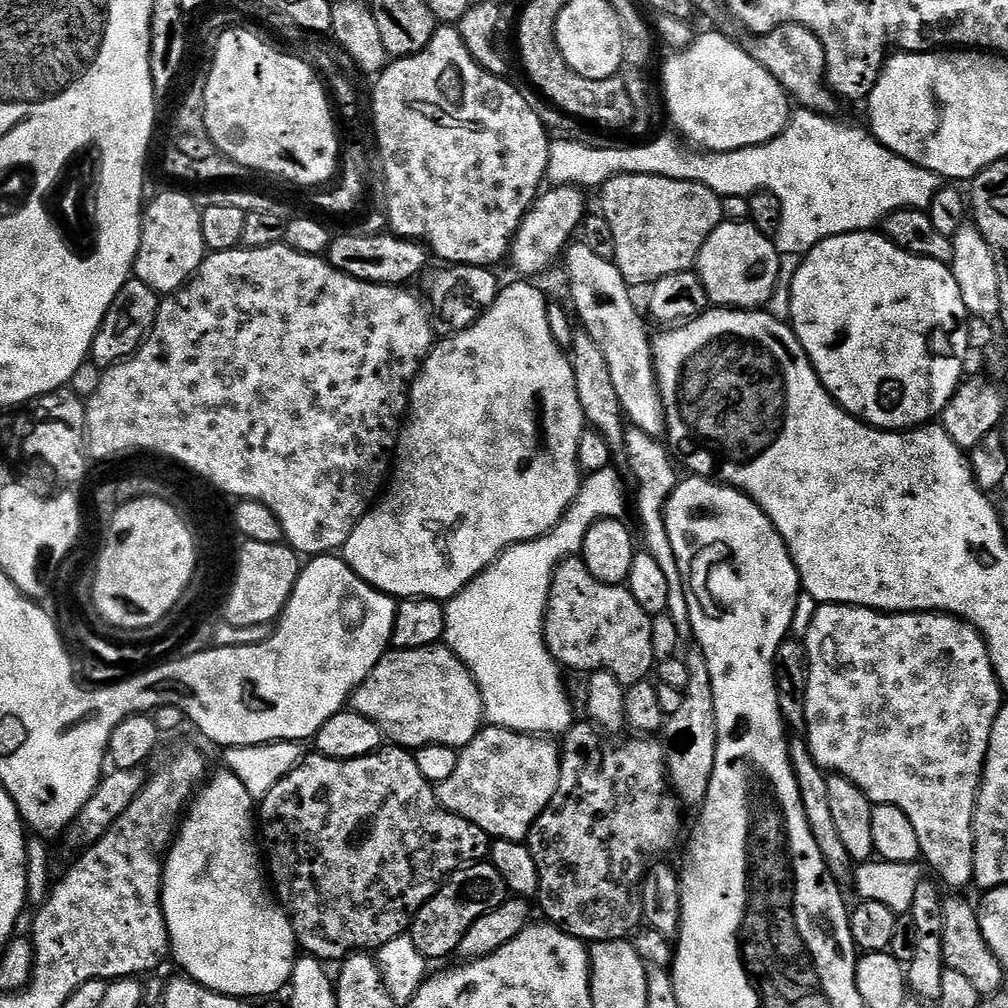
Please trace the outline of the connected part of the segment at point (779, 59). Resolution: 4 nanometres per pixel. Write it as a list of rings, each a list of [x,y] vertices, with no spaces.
[[[784,24],[780,28],[775,28],[766,36],[752,36],[747,41],[748,53],[757,60],[760,65],[781,86],[793,101],[796,100],[801,109],[818,112],[822,116],[835,117],[836,103],[838,97],[828,86],[826,73],[826,54],[824,47],[818,37],[806,26],[801,24]]]

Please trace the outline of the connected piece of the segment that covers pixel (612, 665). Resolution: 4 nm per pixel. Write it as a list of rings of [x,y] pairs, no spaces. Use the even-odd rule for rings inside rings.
[[[579,555],[569,556],[556,567],[552,579],[548,612],[544,615],[544,641],[549,654],[565,669],[573,668],[576,672],[584,672],[583,674],[609,672],[614,674],[614,678],[618,678],[620,684],[627,686],[649,679],[653,675],[657,660],[651,645],[652,619],[653,617],[644,613],[642,606],[638,606],[638,602],[634,602],[627,587],[598,582],[598,578],[590,574]]]

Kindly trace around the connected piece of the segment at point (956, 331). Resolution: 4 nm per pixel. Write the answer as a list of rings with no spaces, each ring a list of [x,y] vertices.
[[[876,230],[866,232],[847,232],[841,236],[831,236],[822,243],[814,245],[801,259],[794,274],[792,286],[792,314],[790,323],[793,332],[800,340],[804,353],[810,358],[818,378],[824,388],[835,398],[840,407],[845,408],[857,420],[885,430],[911,430],[935,421],[944,408],[956,395],[958,387],[965,379],[964,359],[970,355],[968,347],[968,321],[966,302],[962,302],[962,290],[958,290],[958,282],[954,278],[949,265],[931,260],[925,256],[915,256],[888,239]]]

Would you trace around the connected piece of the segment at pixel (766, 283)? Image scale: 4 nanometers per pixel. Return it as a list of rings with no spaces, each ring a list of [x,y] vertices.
[[[722,222],[712,231],[710,238],[706,238],[700,257],[696,259],[695,271],[713,305],[721,308],[760,310],[767,305],[775,292],[781,255],[776,248],[775,239],[769,233],[758,230],[751,222]]]

